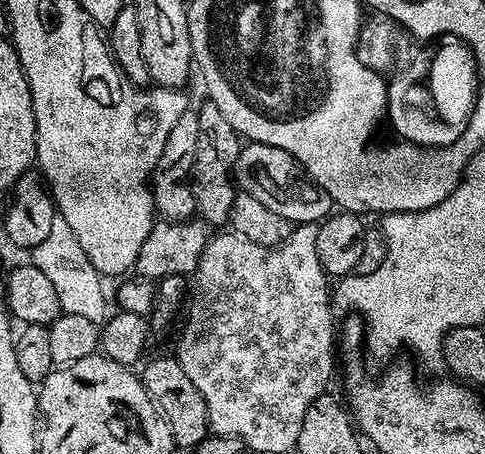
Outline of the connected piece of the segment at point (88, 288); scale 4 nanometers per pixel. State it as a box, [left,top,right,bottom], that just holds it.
[31,214,109,324]

